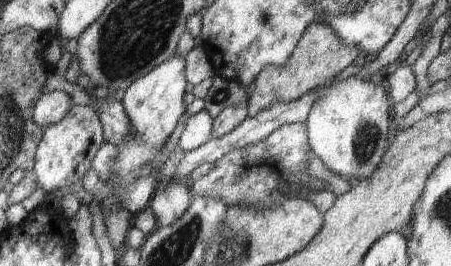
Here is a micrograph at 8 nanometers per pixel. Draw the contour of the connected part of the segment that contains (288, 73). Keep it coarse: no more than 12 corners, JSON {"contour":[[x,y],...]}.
{"contour":[[323,22],[302,34],[287,64],[265,66],[248,117],[337,78],[360,54]]}

